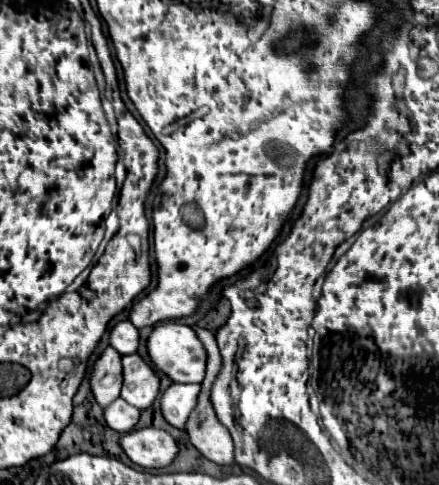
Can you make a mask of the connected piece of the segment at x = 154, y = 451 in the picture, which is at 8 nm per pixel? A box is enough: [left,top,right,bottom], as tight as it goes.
[120,428,178,468]

